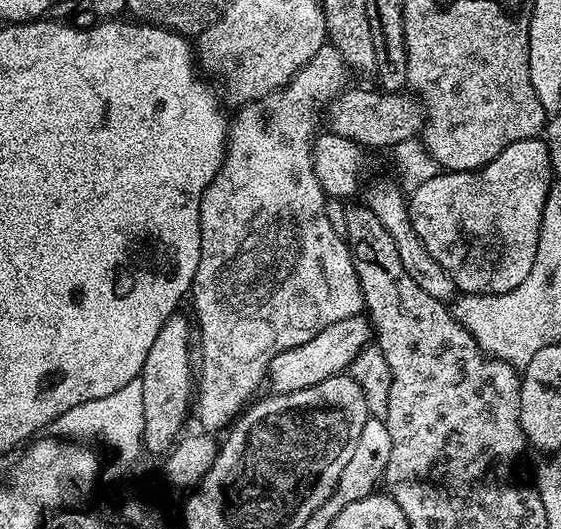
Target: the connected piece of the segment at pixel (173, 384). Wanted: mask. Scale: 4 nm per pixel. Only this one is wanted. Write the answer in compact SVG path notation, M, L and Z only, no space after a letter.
M176 313L168 317L165 325L161 325L161 333L157 333L154 338L149 354L145 357L143 372L138 377L143 410L143 445L148 452L151 450L159 457L166 456L184 434L183 422L187 419L187 410L193 407L197 379L194 374L191 376L193 323L188 319L183 313Z

